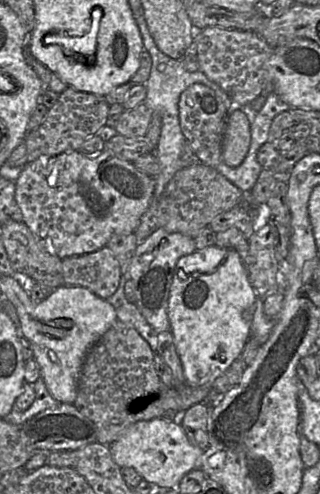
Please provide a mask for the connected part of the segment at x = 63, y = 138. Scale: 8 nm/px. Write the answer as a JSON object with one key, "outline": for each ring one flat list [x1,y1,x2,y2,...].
{"outline":[[67,87,56,103,48,109,43,122,27,133,27,162,33,162,40,157,52,157,71,151,78,151,81,144,90,136,97,135,100,128,106,125,109,104,105,96,96,95]]}

